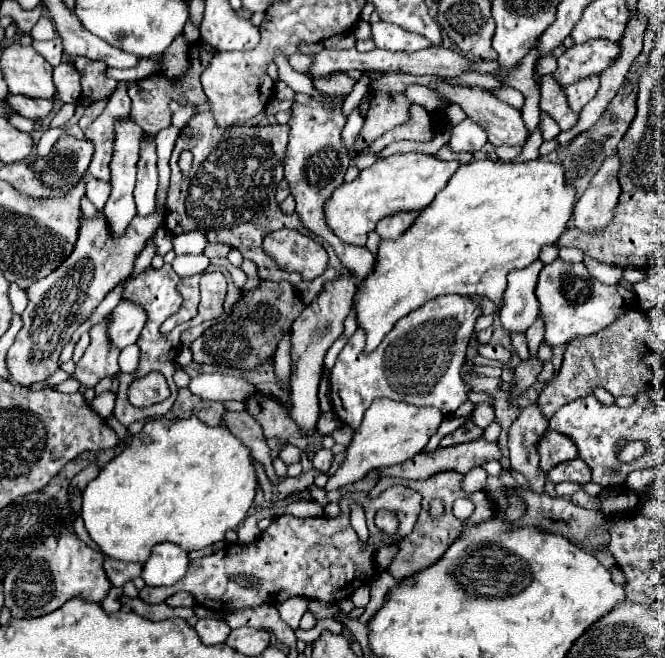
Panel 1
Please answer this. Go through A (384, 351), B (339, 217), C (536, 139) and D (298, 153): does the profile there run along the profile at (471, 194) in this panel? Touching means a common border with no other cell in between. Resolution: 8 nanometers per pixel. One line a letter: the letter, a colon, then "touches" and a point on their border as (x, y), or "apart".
A: touches (401, 318)
B: touches (441, 189)
C: touches (523, 160)
D: touches (372, 272)

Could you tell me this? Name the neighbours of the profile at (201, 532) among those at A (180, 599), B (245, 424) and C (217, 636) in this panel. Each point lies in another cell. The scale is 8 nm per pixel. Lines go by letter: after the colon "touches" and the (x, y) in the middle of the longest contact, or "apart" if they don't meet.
A: apart
B: touches (240, 439)
C: apart

